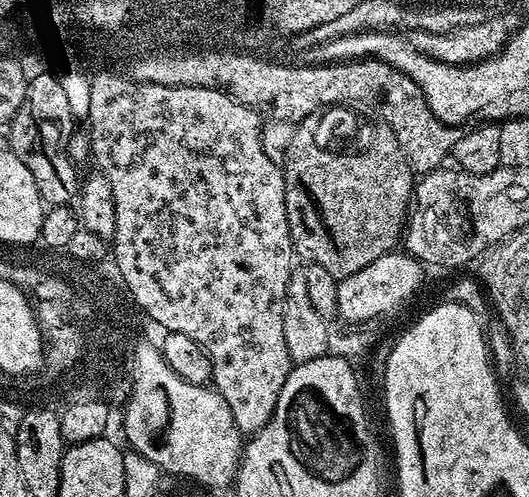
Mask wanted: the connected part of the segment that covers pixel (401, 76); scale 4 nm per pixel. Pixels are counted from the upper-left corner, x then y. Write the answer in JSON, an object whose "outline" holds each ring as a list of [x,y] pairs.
{"outline":[[[373,58],[361,62],[339,62],[333,66],[296,64],[296,72],[304,74],[306,108],[310,106],[308,111],[311,114],[320,114],[333,106],[346,106],[356,111],[361,119],[381,122],[376,124],[398,136],[413,171],[427,172],[443,167],[449,161],[455,142],[462,135],[457,127],[447,126],[438,120],[438,116],[430,112],[430,104],[426,104],[422,88],[418,88],[406,72],[398,72],[398,68],[390,68],[390,64],[382,64]]]}

